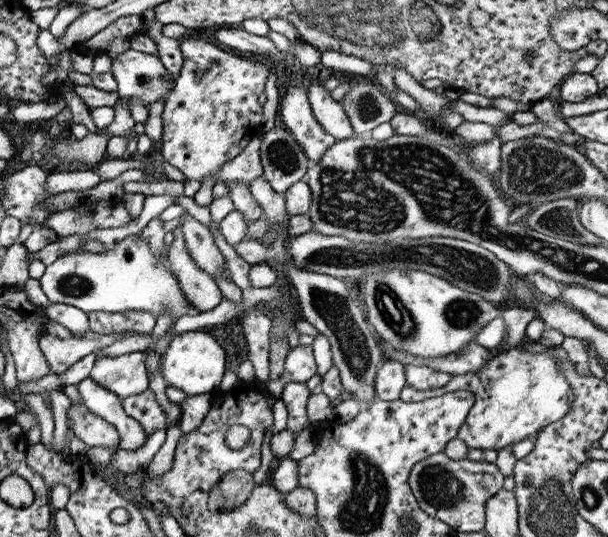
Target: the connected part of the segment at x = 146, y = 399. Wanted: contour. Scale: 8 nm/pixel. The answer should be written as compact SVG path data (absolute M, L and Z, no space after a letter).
M150 389L121 398L120 406L126 416L140 424L145 437L152 435L156 429L164 428L164 414Z

